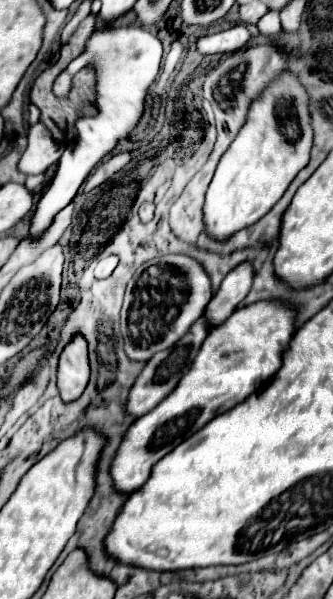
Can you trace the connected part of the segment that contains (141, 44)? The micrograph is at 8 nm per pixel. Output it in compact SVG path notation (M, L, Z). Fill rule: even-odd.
M124 26L124 28L104 28L96 30L94 36L90 38L86 50L82 56L78 56L70 62L68 70L80 71L84 66L92 64L98 74L98 114L90 118L82 118L78 122L78 138L74 144L66 148L62 158L58 160L58 168L50 184L44 188L32 216L30 216L30 228L26 238L42 238L42 234L48 230L52 224L54 216L70 204L70 200L76 196L80 184L86 180L86 176L92 172L92 168L108 154L114 150L114 146L126 138L136 124L140 122L144 114L144 104L146 104L146 94L148 88L154 84L158 72L160 72L160 62L162 62L162 42L152 36L148 30L140 26Z

